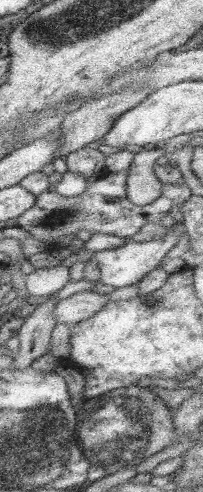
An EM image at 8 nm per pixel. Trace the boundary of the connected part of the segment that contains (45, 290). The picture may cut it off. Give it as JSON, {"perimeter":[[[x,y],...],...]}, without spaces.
{"perimeter":[[[56,265],[49,268],[37,268],[25,276],[27,295],[50,298],[61,291],[69,282],[69,266]]]}

